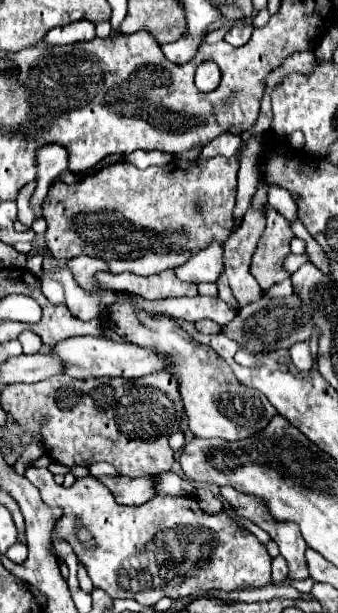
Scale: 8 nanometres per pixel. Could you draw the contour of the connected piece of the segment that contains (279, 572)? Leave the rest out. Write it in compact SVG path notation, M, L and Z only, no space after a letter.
M276 557L274 563L272 563L272 581L274 583L282 583L288 575L288 565L286 565L286 559L282 557Z

